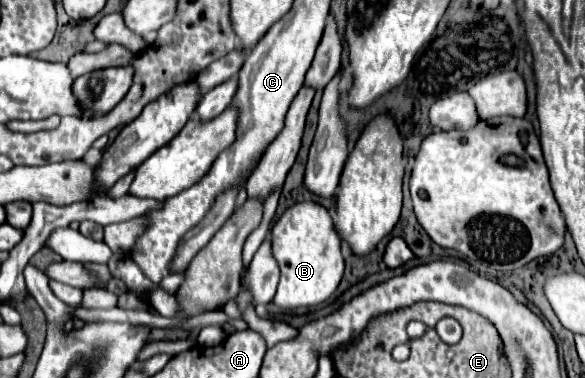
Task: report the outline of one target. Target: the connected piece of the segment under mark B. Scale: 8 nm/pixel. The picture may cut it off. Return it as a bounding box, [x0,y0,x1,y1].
[272,202,344,308]

